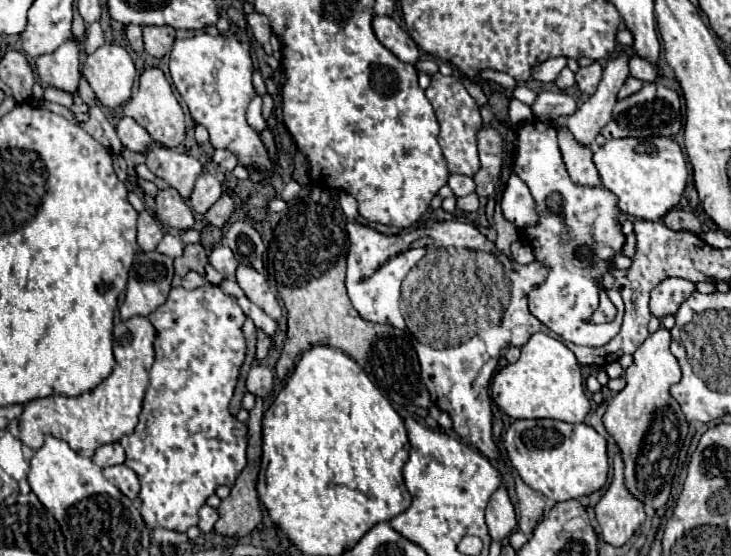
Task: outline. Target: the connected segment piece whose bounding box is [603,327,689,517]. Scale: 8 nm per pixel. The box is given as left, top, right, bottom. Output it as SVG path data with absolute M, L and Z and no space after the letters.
M663 327L647 337L647 341L633 355L635 363L625 369L625 381L627 381L625 389L611 399L603 415L603 425L607 433L615 439L617 449L621 451L621 457L625 463L625 487L637 501L641 501L649 509L649 517L667 505L673 475L677 469L679 451L683 447L683 441L687 437L687 427L689 427L679 403L669 395L669 387L681 379L681 367L673 357L673 353L669 351L669 343L671 343L671 335Z

